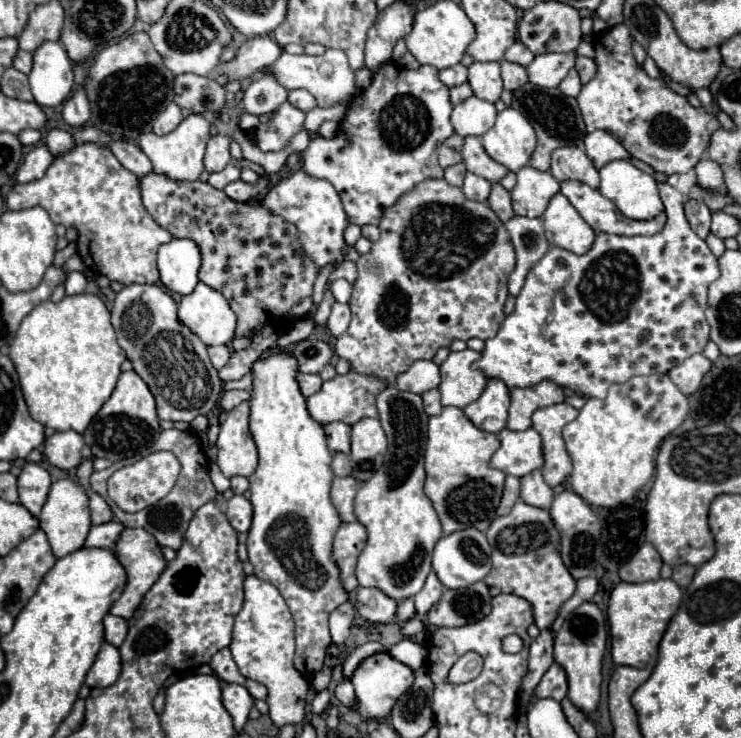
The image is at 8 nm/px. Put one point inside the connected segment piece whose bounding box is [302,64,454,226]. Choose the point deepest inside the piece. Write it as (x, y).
(388, 142)

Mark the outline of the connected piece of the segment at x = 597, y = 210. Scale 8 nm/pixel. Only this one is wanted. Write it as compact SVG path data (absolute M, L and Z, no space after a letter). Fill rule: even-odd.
M566 180L560 184L562 194L570 200L570 204L578 210L578 214L590 224L594 232L608 232L620 236L636 236L636 234L656 234L666 224L666 214L658 214L652 220L630 220L626 218L612 200L602 196L598 190L590 188L588 184L578 184Z

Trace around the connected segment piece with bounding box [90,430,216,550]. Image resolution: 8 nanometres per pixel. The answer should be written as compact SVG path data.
M164 430L164 432L160 434L158 442L154 444L154 448L150 448L150 452L158 452L158 450L170 450L170 452L178 458L178 462L180 462L180 466L182 466L182 472L180 472L178 482L174 484L172 492L170 492L166 498L162 498L158 504L154 504L154 506L150 506L150 508L144 508L144 510L140 510L140 512L128 514L128 512L120 510L120 508L110 500L110 496L106 494L106 480L112 476L112 472L116 472L118 468L130 464L132 460L120 460L120 462L114 462L114 464L112 464L110 468L106 468L106 470L92 472L92 476L90 476L90 488L92 488L94 492L98 492L98 494L110 504L110 508L112 508L112 512L114 512L114 518L116 518L118 522L122 522L122 524L128 526L128 528L144 528L146 532L154 534L154 538L158 540L160 546L166 546L166 548L172 548L172 550L180 550L180 546L182 546L182 542L184 542L184 534L186 534L186 530L188 530L188 524L190 524L194 512L196 512L200 506L204 506L206 502L210 502L210 500L216 498L216 488L214 488L214 484L212 484L212 480L210 480L210 476L208 476L208 458L206 458L206 454L202 452L202 448L200 448L200 444L198 444L198 440L196 440L196 432L190 432L190 430L184 430L184 432L180 432L180 430Z

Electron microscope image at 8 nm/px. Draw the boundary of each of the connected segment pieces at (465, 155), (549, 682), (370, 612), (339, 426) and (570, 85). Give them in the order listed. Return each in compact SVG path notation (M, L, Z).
M466 136L464 138L464 148L462 148L462 160L466 164L466 168L490 182L498 182L500 178L504 178L508 174L508 168L498 164L496 160L492 160L480 138L478 136Z
M552 664L536 688L536 698L554 698L560 702L562 698L566 698L566 694L568 694L566 672L560 664Z
M356 588L356 610L370 622L392 622L396 600L378 588Z
M330 422L324 426L330 452L350 452L350 426L344 422Z
M572 68L570 72L568 72L568 76L560 82L560 86L558 86L566 96L578 96L578 92L580 92L580 88L582 88L582 82L580 82L580 78L578 78L578 72Z

